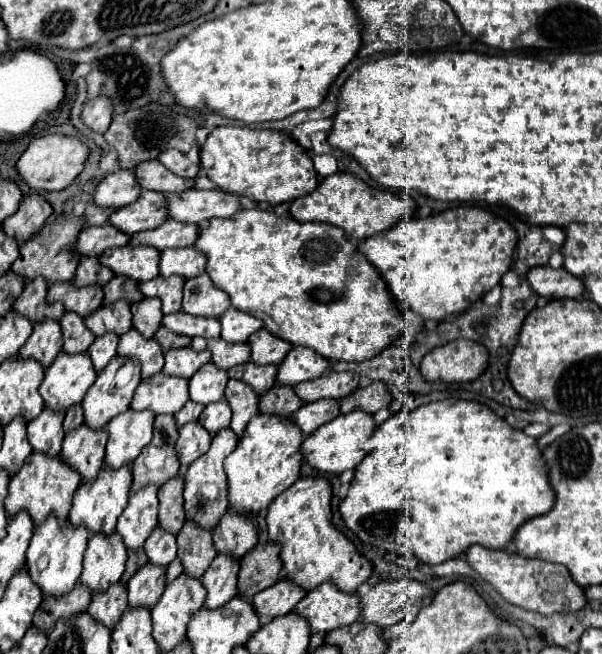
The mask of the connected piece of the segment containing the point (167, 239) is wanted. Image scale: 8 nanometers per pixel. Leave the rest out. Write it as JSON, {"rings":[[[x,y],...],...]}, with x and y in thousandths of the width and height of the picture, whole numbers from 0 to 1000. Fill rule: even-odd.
{"rings":[[[279,335],[259,350],[246,350],[236,356],[219,359],[219,375],[252,375],[262,384],[272,384],[279,378],[319,378],[329,365],[329,344],[322,341],[299,341],[289,335]]]}

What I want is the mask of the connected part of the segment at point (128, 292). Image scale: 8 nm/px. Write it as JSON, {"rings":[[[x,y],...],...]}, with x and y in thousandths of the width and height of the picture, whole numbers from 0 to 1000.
{"rings":[[[199,420],[173,436],[173,466],[183,466],[196,457],[213,457],[216,463],[226,463],[236,454],[239,451],[233,451],[229,433],[219,433],[219,427],[199,427]]]}

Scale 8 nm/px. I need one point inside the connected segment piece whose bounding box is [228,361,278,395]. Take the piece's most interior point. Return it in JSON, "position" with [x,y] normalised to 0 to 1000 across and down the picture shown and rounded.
{"position":[430,578]}

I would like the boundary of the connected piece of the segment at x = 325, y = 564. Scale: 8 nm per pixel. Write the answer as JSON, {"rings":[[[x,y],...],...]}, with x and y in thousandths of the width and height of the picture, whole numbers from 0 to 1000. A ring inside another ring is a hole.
{"rings":[[[498,729],[485,745],[478,745],[478,751],[465,754],[445,775],[442,800],[445,800],[449,827],[468,833],[468,846],[465,846],[465,852],[472,858],[468,873],[475,876],[478,885],[485,885],[502,901],[515,904],[538,888],[551,888],[568,904],[588,907],[615,882],[618,861],[591,839],[591,833],[565,809],[555,806],[548,766],[551,766],[551,745],[548,745],[545,732],[538,732],[538,729]]]}

